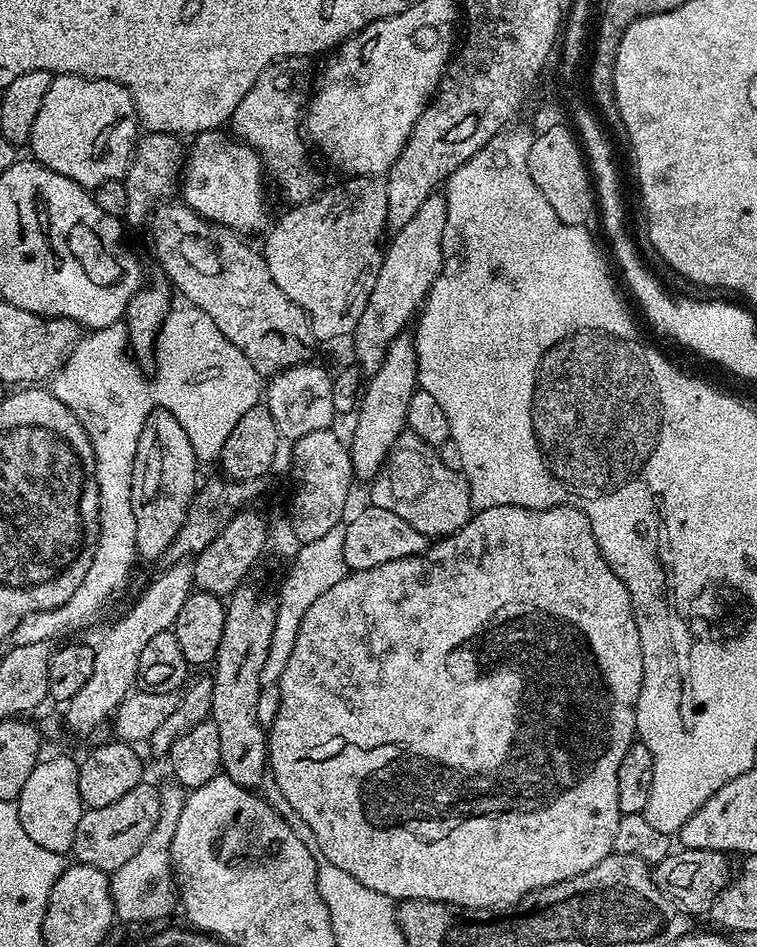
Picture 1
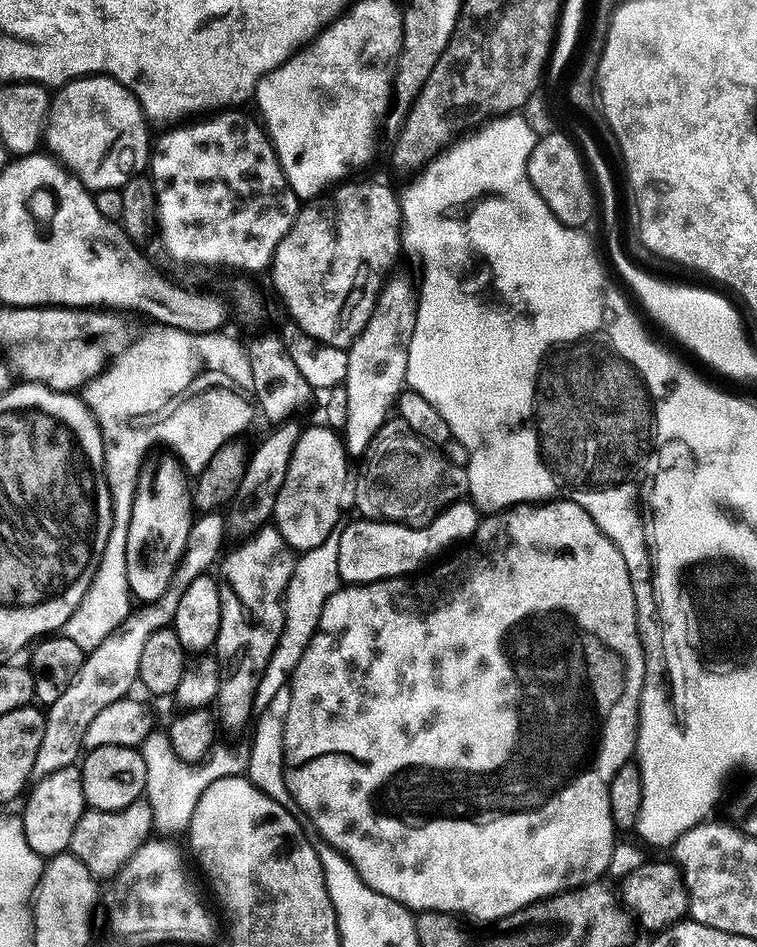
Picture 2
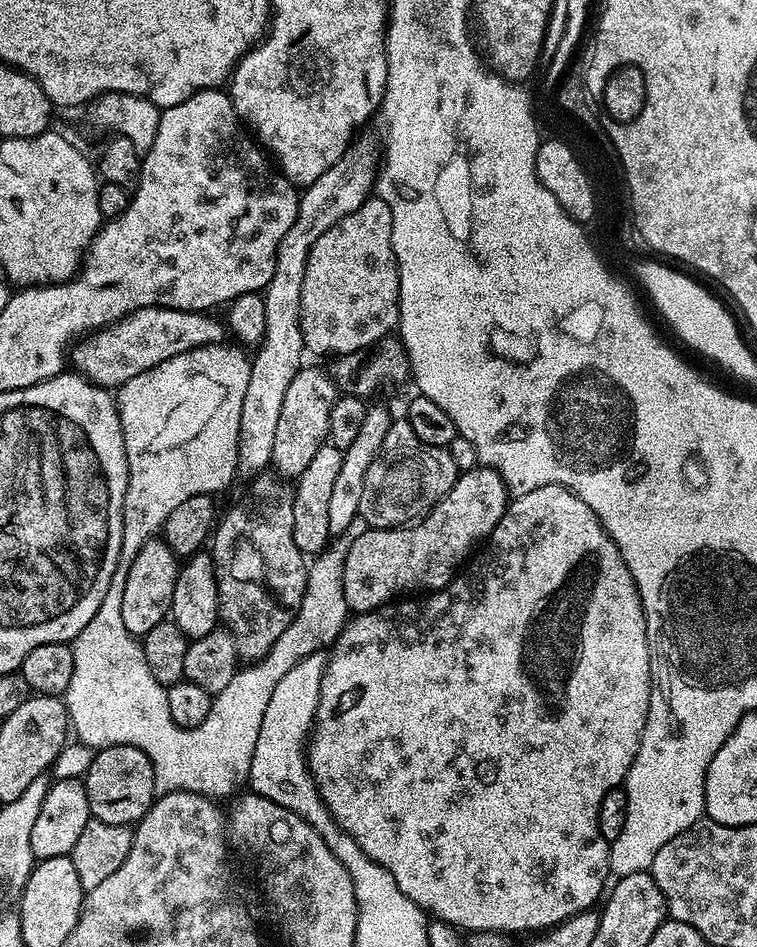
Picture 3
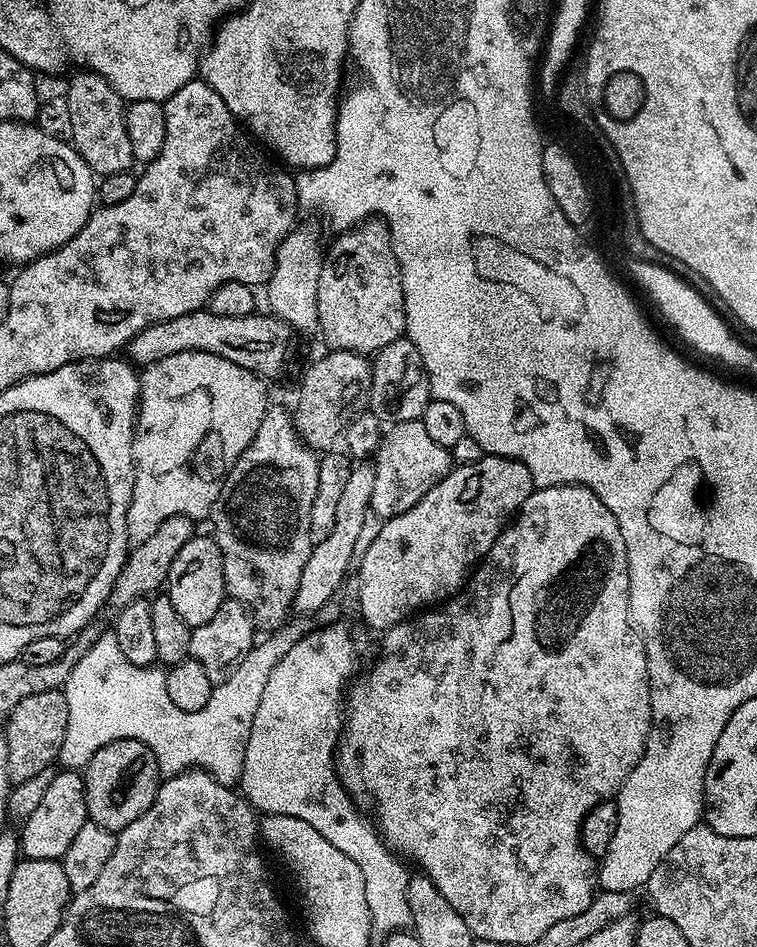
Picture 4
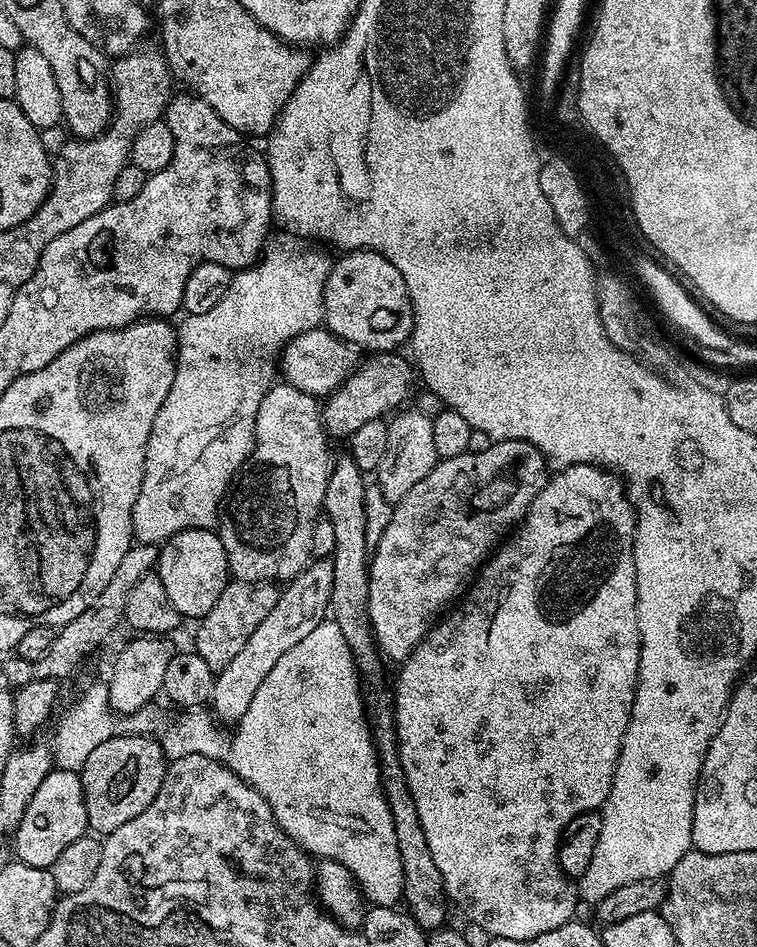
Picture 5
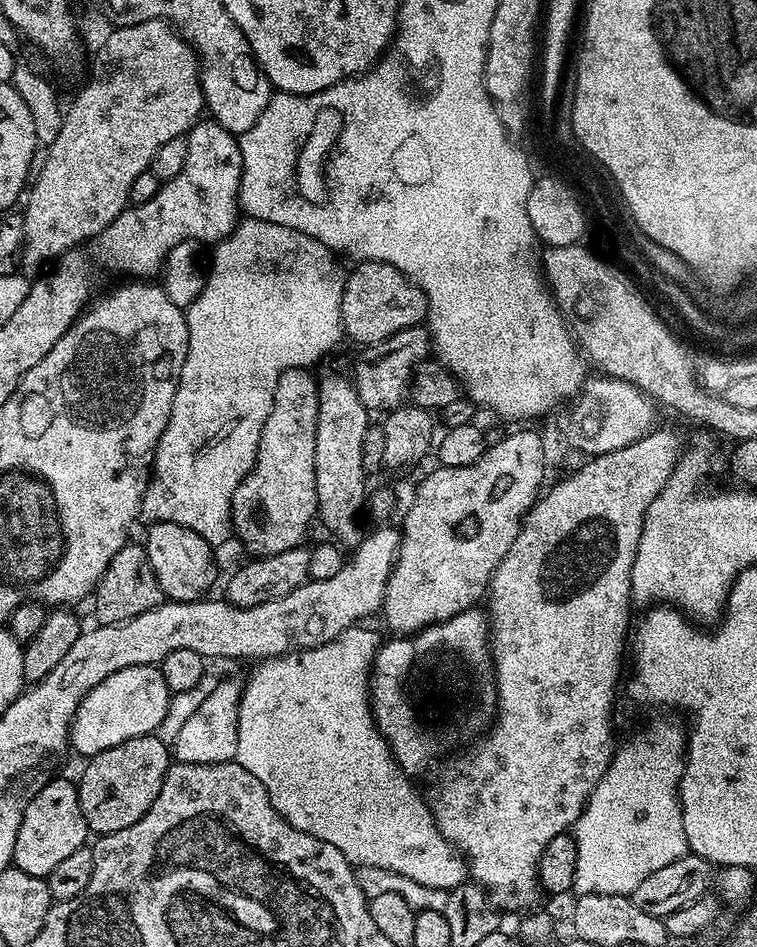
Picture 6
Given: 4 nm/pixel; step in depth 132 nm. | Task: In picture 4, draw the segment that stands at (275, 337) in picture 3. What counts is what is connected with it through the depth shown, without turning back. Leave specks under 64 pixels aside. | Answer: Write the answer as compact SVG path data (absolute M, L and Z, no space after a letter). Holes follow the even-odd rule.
M299 225L289 232L279 244L275 255L274 270L267 283L266 302L269 313L286 322L293 331L313 332L319 329L317 322L318 278L321 276L324 248L320 246L320 234L312 226Z

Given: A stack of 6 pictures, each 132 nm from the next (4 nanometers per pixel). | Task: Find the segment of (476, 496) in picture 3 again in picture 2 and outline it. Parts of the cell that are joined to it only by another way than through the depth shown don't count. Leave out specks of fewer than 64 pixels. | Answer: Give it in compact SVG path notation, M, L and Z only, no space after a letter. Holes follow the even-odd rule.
M461 498L420 528L390 524L387 520L355 519L339 529L338 574L345 585L373 584L379 580L393 580L396 576L407 577L412 574L408 572L422 567L451 544L471 541L476 527L480 525L482 512L471 499Z

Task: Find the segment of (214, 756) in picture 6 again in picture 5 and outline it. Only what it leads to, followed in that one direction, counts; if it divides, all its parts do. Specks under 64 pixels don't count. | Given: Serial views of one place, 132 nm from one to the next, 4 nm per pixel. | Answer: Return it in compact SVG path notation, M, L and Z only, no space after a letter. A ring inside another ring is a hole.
M328 558L313 559L307 568L287 581L274 610L270 610L265 620L254 629L254 634L250 634L246 646L242 646L242 651L230 661L230 666L216 673L210 708L221 721L235 722L242 718L242 714L246 714L258 686L262 686L266 674L274 670L278 658L282 658L282 654L286 654L286 650L290 650L297 642L302 642L302 638L307 638L314 626L321 624L329 615L333 590L334 566Z

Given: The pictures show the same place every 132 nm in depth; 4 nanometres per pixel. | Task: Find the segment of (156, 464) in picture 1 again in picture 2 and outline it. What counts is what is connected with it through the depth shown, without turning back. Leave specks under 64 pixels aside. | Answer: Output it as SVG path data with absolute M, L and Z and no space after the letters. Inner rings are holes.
M160 472L153 478L152 488L141 487L137 491L126 534L126 578L128 589L141 605L155 604L170 586L193 521L192 494L178 473Z

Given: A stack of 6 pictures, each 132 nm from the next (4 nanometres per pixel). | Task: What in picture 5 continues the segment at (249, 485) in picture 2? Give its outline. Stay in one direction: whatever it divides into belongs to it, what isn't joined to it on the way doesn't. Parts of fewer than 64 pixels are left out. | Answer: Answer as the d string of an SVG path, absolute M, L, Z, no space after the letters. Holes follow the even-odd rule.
M399 351L371 353L367 357L369 360L361 359L348 381L323 401L324 430L329 437L352 436L354 430L358 430L365 422L387 417L393 410L407 405L404 403L412 392L412 383L417 383L418 376L413 361L407 355L400 355L404 354Z

